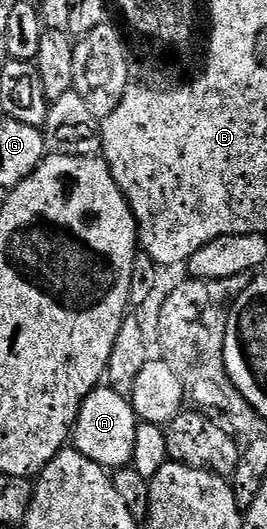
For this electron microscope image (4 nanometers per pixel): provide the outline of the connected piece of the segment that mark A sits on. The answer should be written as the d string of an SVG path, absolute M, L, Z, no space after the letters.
M97 387L84 400L84 405L76 417L74 447L109 471L120 469L123 465L131 466L135 455L137 424L138 418L132 410L129 398L116 394L109 387Z

